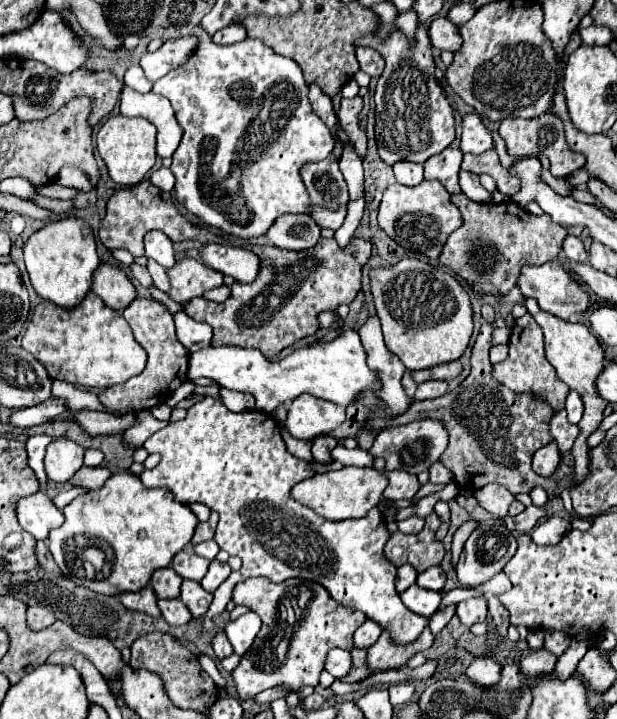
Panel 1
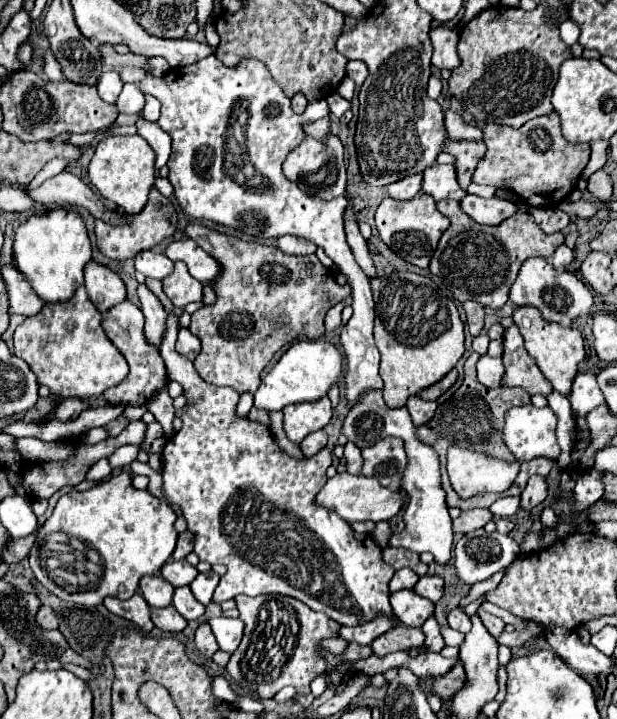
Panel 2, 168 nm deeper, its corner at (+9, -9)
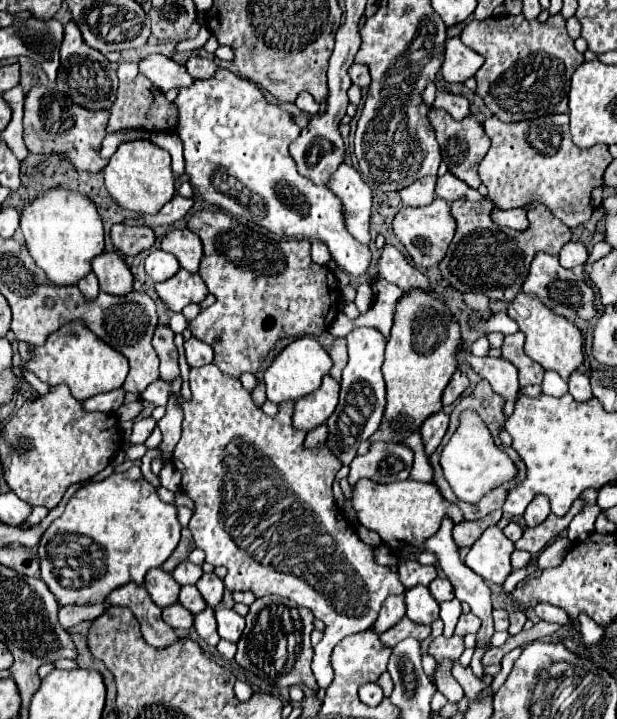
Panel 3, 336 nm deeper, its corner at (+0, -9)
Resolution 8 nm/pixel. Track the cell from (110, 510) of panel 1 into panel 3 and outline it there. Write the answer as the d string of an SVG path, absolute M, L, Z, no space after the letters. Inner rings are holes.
M138 467L126 473L112 473L102 481L82 485L68 499L64 513L44 531L38 545L42 581L54 593L60 607L102 603L110 591L118 589L122 583L134 581L142 585L146 571L160 567L172 555L180 541L180 529L176 507L158 497L156 489L142 477ZM58 533L86 535L98 547L74 553L68 541L62 541L64 545L56 545L58 549L50 551L54 547L50 541L54 541Z

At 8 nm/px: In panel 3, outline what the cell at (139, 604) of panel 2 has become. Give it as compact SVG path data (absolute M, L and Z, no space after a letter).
M126 583L110 593L112 605L128 607L142 627L142 635L148 645L152 647L170 647L178 639L182 639L168 623L162 619L162 609L154 605L148 591L142 585Z

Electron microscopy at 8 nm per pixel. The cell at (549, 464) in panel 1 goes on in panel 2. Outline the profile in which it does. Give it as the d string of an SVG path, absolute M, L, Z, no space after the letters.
M533 475L521 493L521 509L533 509L547 497L547 481L543 475Z

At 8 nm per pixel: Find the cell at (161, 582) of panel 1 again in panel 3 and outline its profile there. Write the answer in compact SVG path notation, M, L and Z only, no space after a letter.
M160 567L158 569L150 569L146 573L146 579L144 579L144 587L146 591L150 593L152 601L158 605L158 607L168 607L168 605L174 605L178 601L178 591L180 591L180 585L174 581L174 577L166 571L162 571Z

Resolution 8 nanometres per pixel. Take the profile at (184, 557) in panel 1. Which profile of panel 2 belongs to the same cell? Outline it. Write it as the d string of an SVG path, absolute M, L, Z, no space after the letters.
M185 559L181 561L167 561L161 567L161 575L173 585L173 587L183 587L183 585L191 585L191 581L197 577L197 569L193 565L189 565Z

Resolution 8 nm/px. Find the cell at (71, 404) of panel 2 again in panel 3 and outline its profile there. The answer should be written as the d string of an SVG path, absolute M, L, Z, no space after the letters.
M120 387L120 389L114 389L110 393L94 395L94 397L86 399L82 405L84 405L86 411L104 411L104 413L110 413L110 411L116 411L124 403L124 397L126 397L126 391Z

